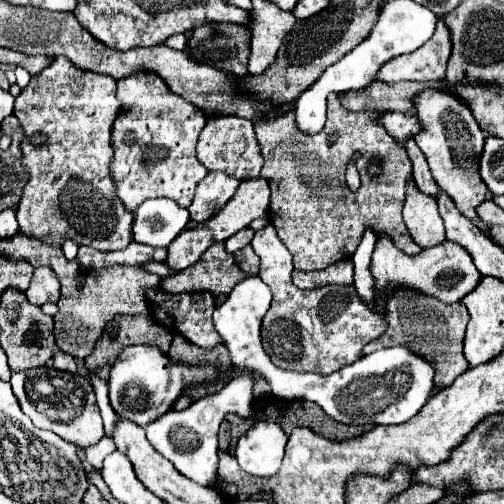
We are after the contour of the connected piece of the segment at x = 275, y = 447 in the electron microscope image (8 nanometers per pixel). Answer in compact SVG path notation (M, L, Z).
M271 420L257 422L251 430L247 430L247 434L239 438L237 462L253 476L271 478L281 468L285 444L287 436L279 424Z

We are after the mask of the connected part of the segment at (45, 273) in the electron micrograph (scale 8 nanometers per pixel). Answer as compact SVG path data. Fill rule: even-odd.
M35 268L31 284L27 288L27 300L31 304L43 306L47 302L57 304L59 300L59 280L55 276L55 272L51 272L51 268Z

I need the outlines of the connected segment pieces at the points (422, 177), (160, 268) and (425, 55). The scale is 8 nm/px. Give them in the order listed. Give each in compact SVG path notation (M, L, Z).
M411 136L405 140L405 150L409 154L409 160L413 162L413 178L415 178L417 188L423 194L435 196L439 192L439 186L435 184L435 180L433 180L433 176L429 172L429 166L427 166L427 160L425 160L423 152L419 150L419 146L415 144L415 140Z
M151 262L151 264L141 264L139 268L143 268L143 270L147 270L147 272L153 272L153 274L159 274L161 278L165 278L165 276L169 276L169 274L173 274L173 270L169 270L163 262Z
M439 18L435 34L415 52L389 60L379 70L377 80L389 84L399 80L417 80L417 82L443 80L449 56L451 56L451 32L445 24L445 18Z

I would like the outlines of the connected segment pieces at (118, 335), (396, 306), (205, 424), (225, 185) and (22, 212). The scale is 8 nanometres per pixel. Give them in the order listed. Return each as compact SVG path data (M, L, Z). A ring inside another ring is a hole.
M117 316L105 328L105 332L99 338L93 354L85 358L85 366L87 366L87 370L95 372L101 380L107 382L109 380L109 368L115 362L115 358L119 358L119 352L123 352L123 348L135 346L135 344L151 344L151 346L159 348L161 352L169 352L169 348L171 348L171 332L167 328L163 328L163 324L155 324L155 320L151 316Z
M397 290L387 302L387 318L389 318L387 332L383 332L377 340L369 342L363 348L363 354L371 354L379 348L393 348L393 346L411 348L411 352L415 352L417 356L427 358L431 364L435 362L437 388L449 386L459 374L463 374L469 368L463 356L463 338L469 314L461 302L443 304L437 298L419 294L415 290Z
M241 374L237 378L233 378L219 394L213 396L205 396L203 400L193 402L189 408L177 412L177 410L169 410L167 414L159 416L155 422L151 422L145 430L147 430L147 440L151 442L151 446L161 452L161 456L165 456L167 460L173 462L173 466L187 476L189 480L213 488L215 486L215 478L217 478L217 468L219 468L219 424L223 420L223 414L227 412L235 412L241 416L247 416L247 412L251 410L251 402L253 402L253 382L255 382L255 374Z
M209 172L195 188L195 200L187 208L191 214L191 220L205 222L211 216L215 216L227 200L235 194L239 186L239 180L233 176L227 176L223 172Z
M57 56L51 60L43 72L31 76L27 88L15 98L15 116L21 122L25 132L25 140L21 142L21 164L29 174L27 184L23 188L21 200L17 204L17 222L19 234L31 236L43 244L59 246L63 240L75 240L79 246L91 246L95 250L123 250L131 244L131 220L133 214L125 210L121 200L115 194L109 162L113 156L111 150L111 124L119 114L121 104L115 98L115 78L107 74L93 74L75 68L71 60ZM35 134L43 134L45 142L35 146L31 140Z

